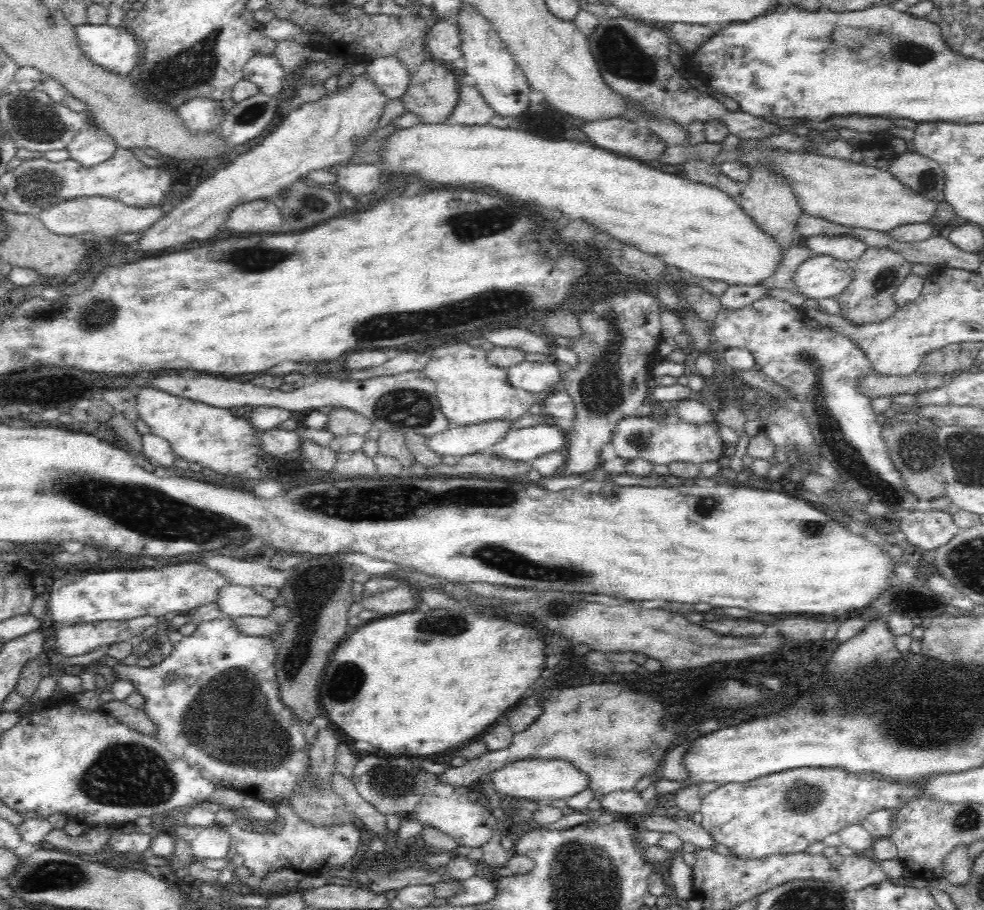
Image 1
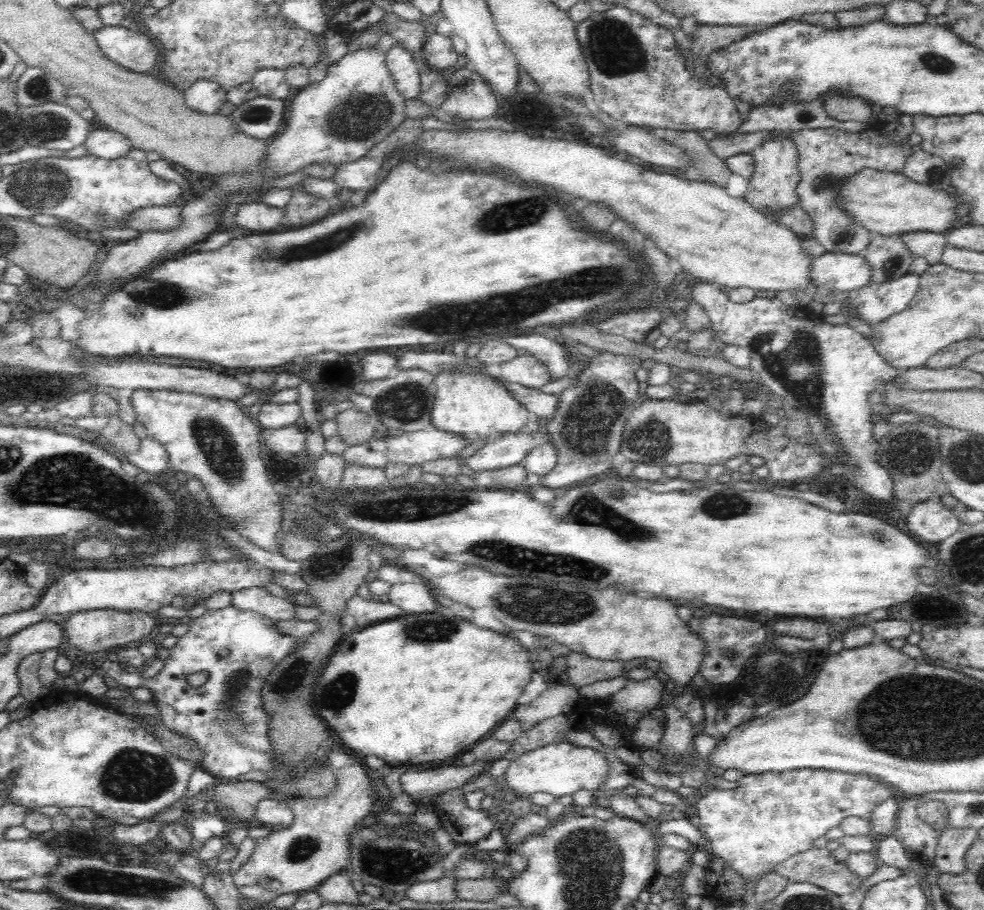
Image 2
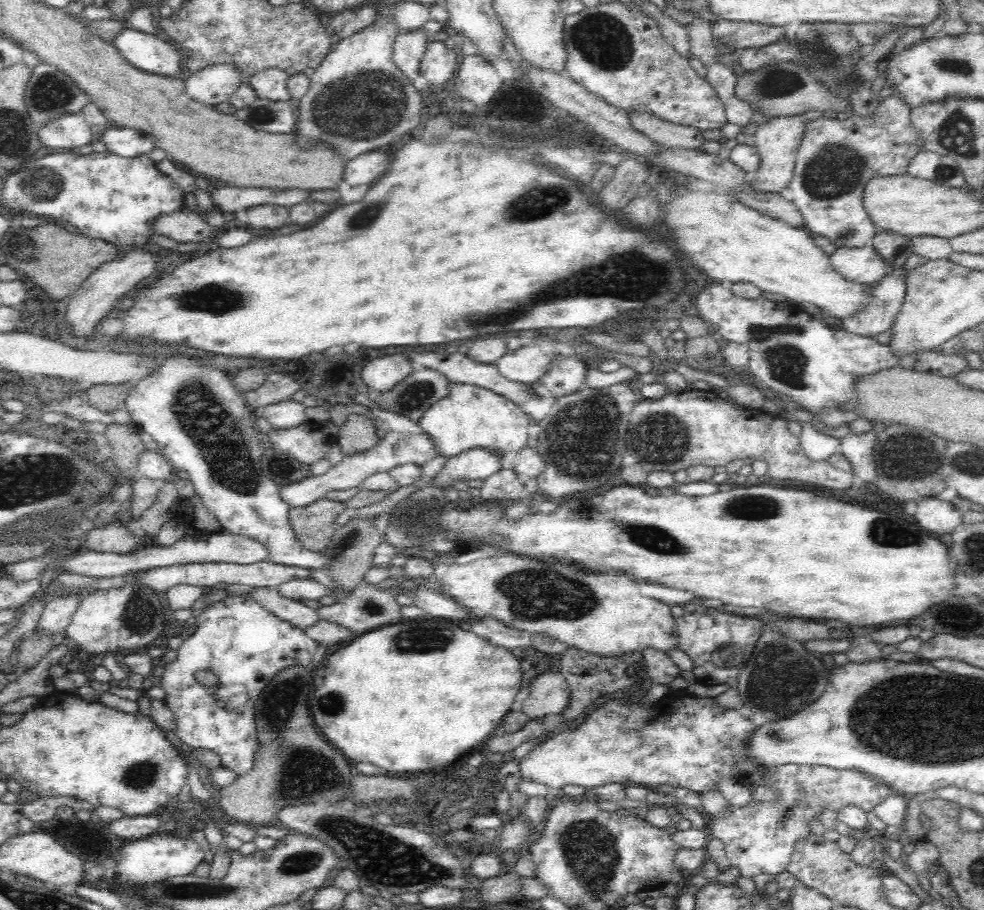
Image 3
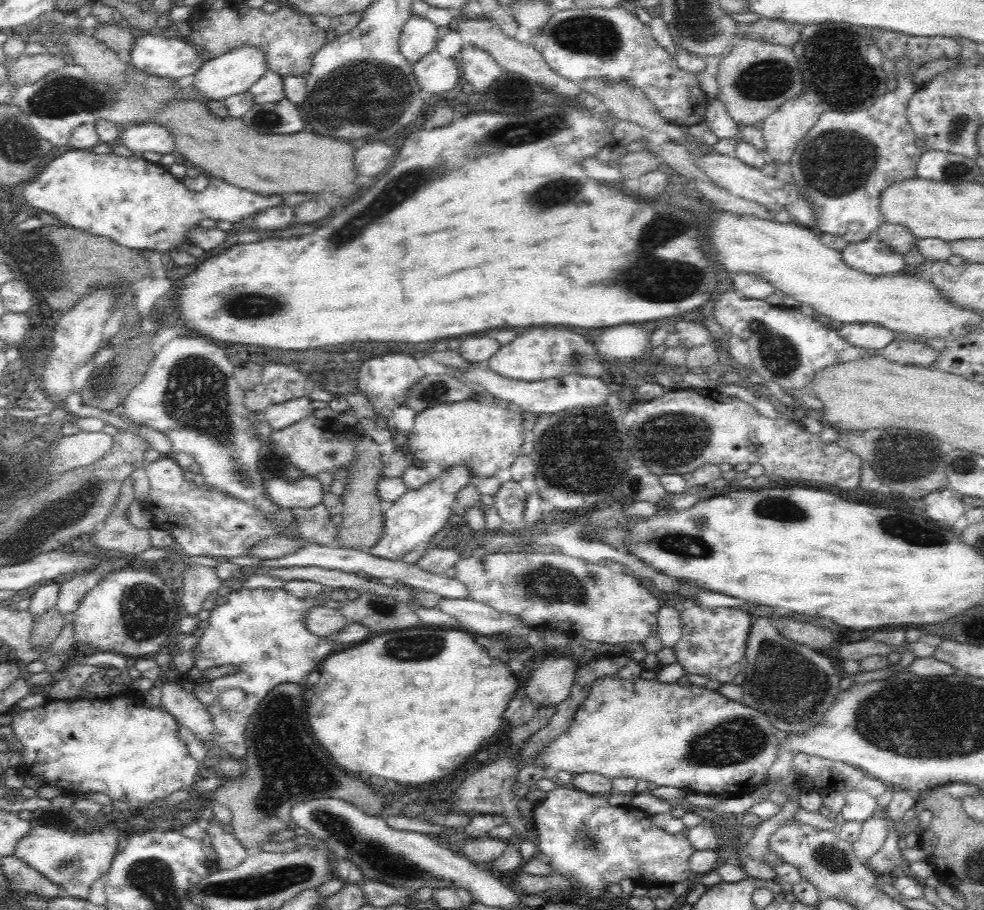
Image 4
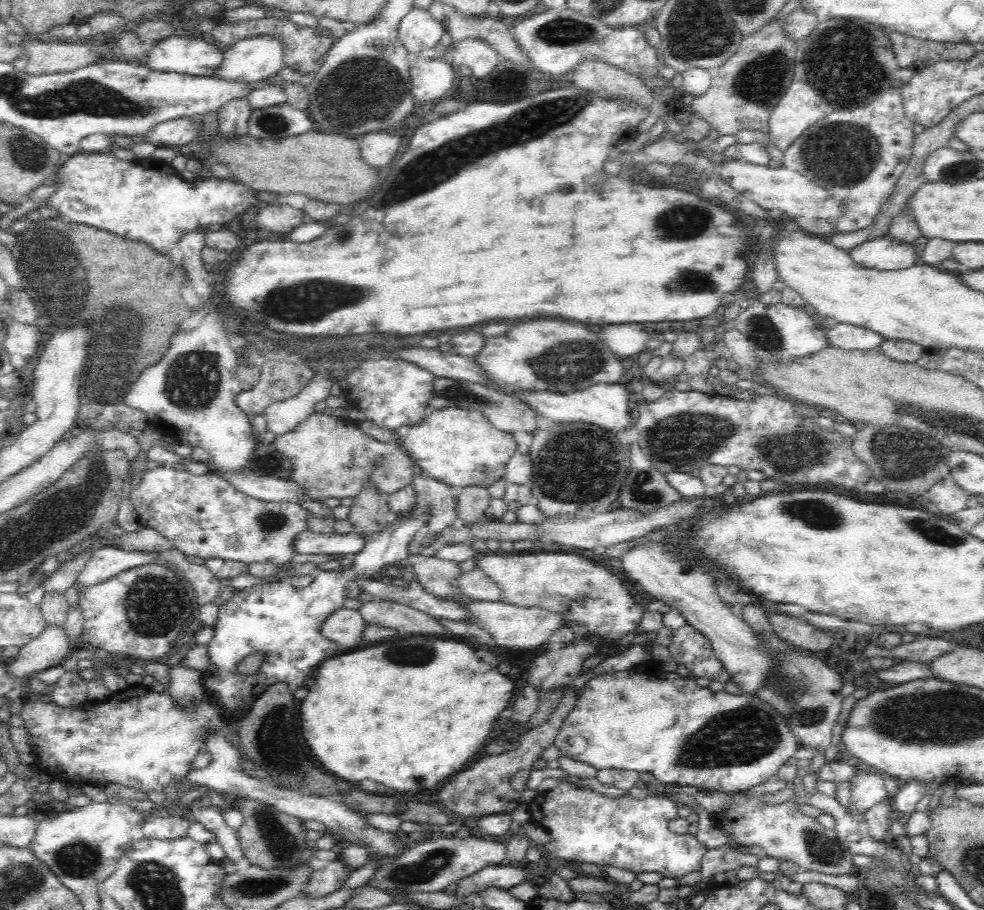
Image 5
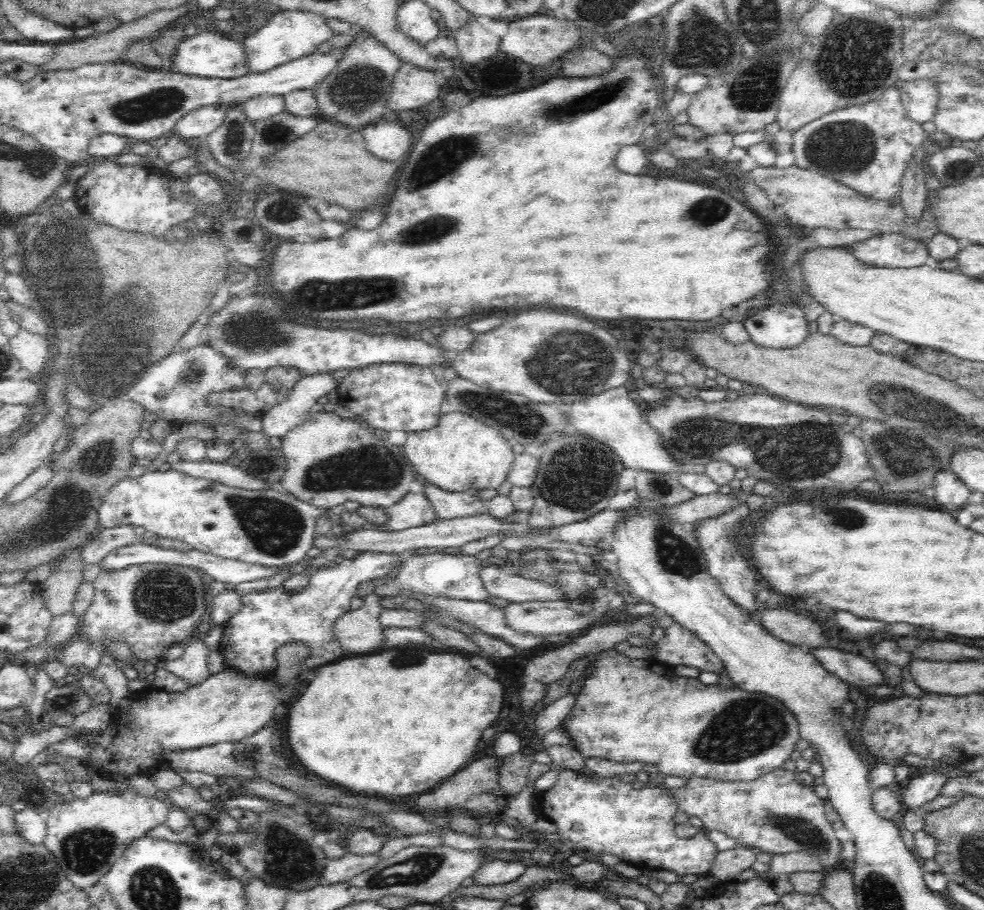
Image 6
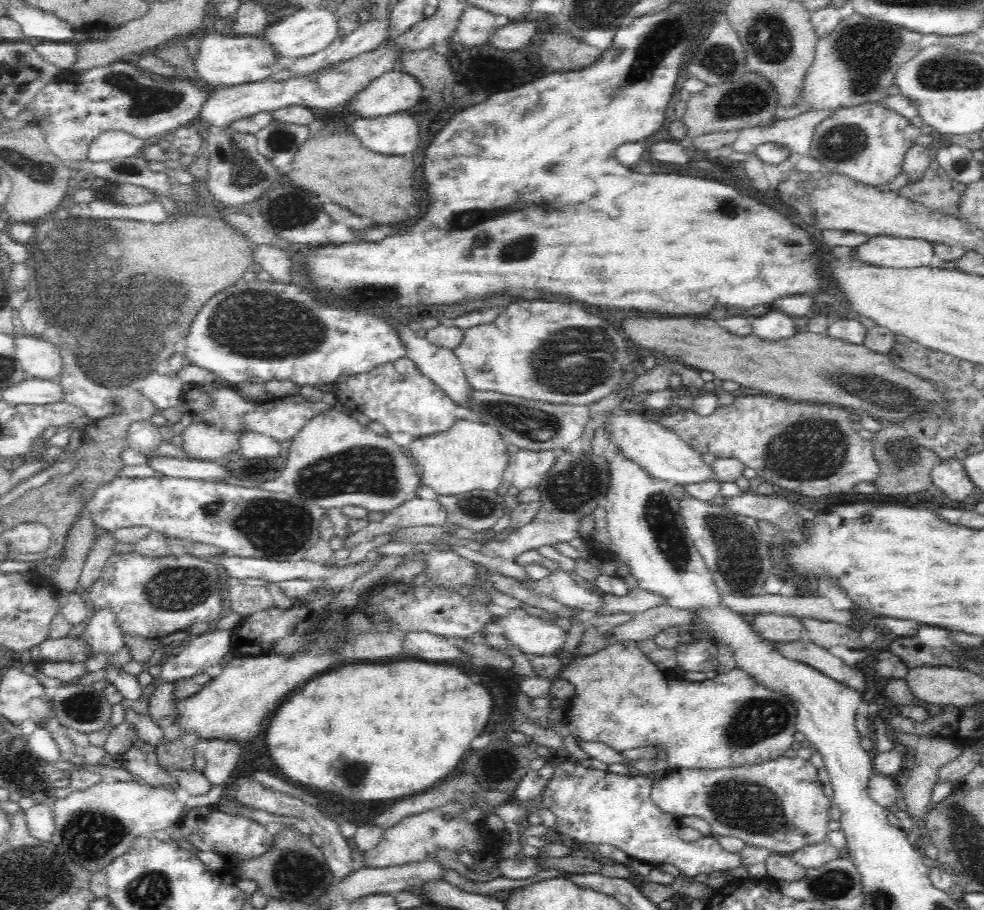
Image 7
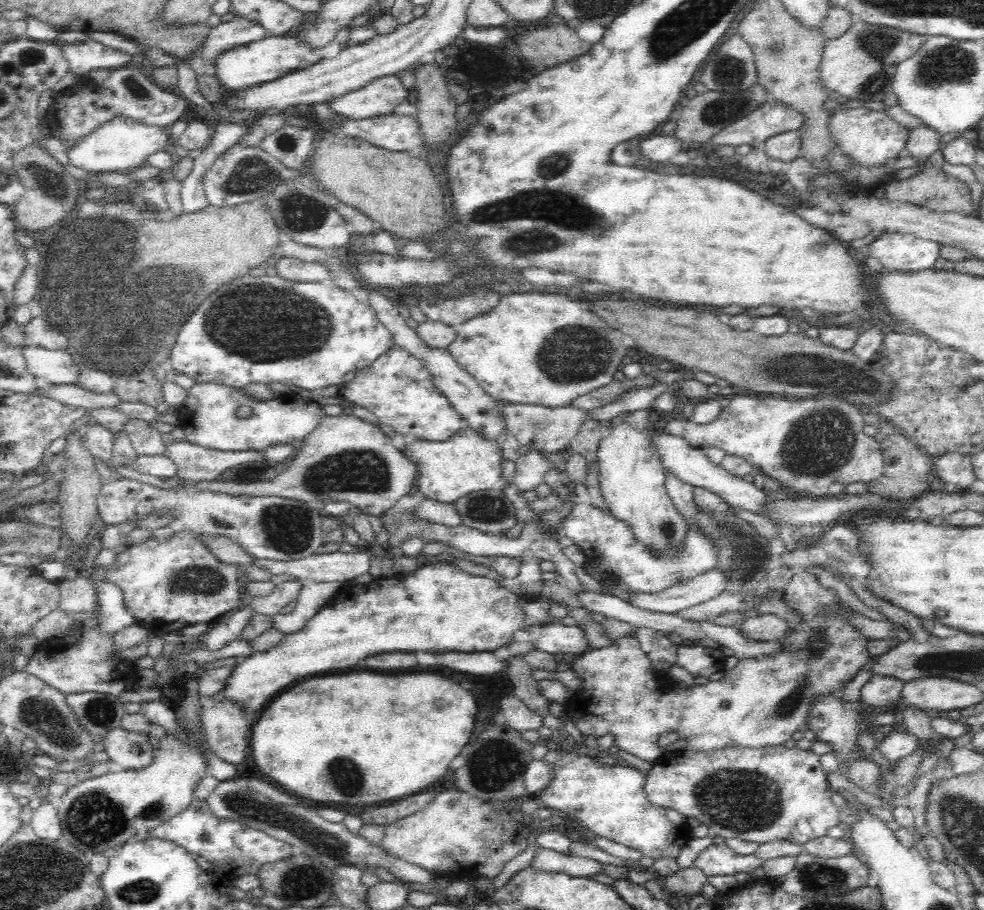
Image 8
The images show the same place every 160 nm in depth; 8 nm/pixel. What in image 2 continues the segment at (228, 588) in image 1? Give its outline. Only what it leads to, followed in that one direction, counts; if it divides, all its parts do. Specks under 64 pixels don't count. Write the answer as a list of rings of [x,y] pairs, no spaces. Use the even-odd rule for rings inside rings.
[[[264,586],[236,590],[231,594],[230,605],[238,611],[252,611],[271,622],[294,619],[292,603],[272,595]]]

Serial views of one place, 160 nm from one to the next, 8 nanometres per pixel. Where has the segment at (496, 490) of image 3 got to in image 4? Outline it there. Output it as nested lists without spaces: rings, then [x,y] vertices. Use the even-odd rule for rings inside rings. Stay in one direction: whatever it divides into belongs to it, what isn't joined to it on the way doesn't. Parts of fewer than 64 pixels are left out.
[[[511,481],[502,482],[492,495],[493,506],[497,508],[503,520],[506,532],[517,533],[525,526],[523,510],[526,504],[527,489],[523,484]]]

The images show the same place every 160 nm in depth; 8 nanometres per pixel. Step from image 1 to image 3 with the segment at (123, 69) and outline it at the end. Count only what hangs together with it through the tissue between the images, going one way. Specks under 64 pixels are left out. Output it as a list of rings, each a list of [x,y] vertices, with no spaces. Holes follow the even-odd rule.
[[[123,28],[112,45],[126,62],[144,72],[166,77],[180,77],[182,57],[177,47],[156,34]]]

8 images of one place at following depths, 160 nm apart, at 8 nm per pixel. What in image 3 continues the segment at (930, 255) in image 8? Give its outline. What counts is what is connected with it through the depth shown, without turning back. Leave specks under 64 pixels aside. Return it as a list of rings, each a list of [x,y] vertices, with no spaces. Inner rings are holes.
[[[868,241],[862,248],[842,247],[830,254],[830,265],[836,273],[856,284],[874,284],[891,270]]]

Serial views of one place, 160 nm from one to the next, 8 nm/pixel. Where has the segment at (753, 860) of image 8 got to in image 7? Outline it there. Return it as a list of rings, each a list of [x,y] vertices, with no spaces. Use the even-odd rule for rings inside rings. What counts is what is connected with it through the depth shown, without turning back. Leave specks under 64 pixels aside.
[[[559,762],[543,790],[541,807],[554,813],[556,832],[567,842],[608,844],[622,850],[632,860],[669,868],[682,877],[715,871],[726,873],[729,868],[740,865],[740,855],[723,850],[717,837],[707,835],[695,842],[681,840],[680,824],[675,816],[662,812],[654,804],[651,798],[653,784],[653,777],[625,776],[578,762]]]

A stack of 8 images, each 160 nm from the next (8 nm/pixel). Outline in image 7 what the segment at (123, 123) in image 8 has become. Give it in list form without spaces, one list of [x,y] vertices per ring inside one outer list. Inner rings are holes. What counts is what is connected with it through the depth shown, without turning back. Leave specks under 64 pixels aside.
[[[106,131],[90,145],[88,159],[92,162],[108,162],[122,156],[139,155],[144,141],[122,131]]]

